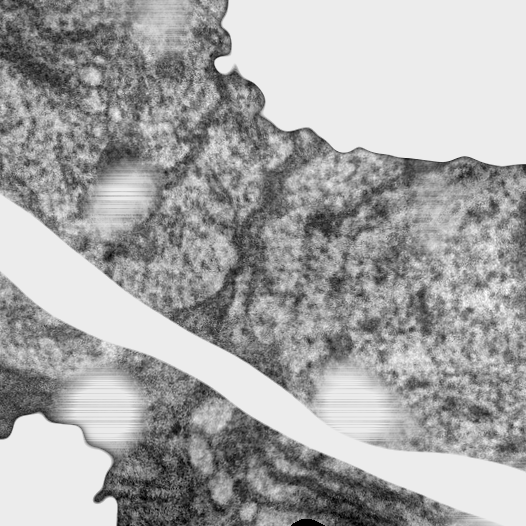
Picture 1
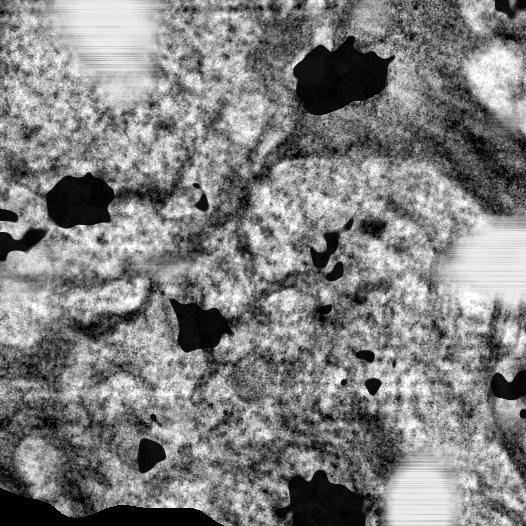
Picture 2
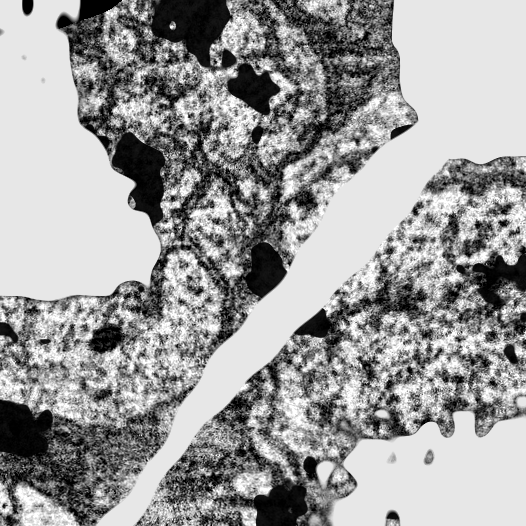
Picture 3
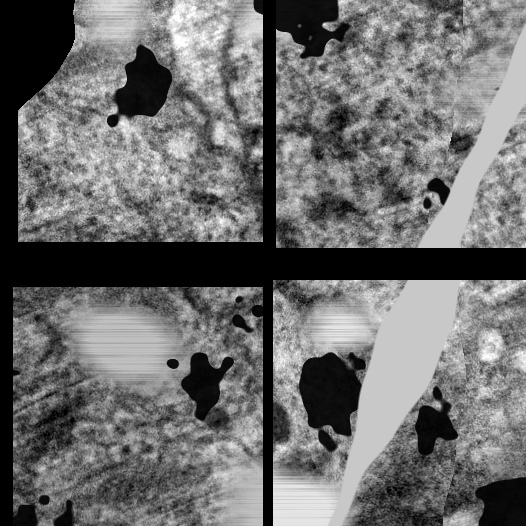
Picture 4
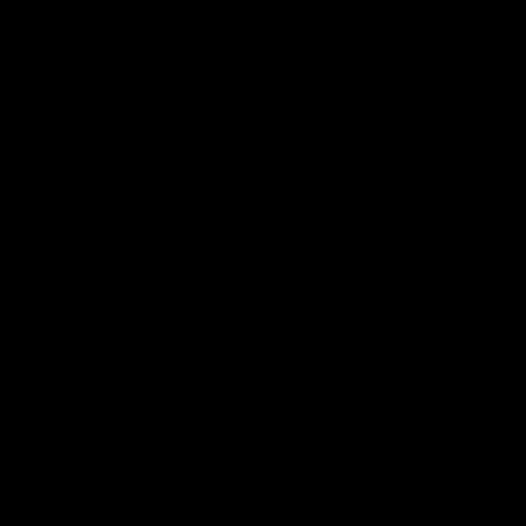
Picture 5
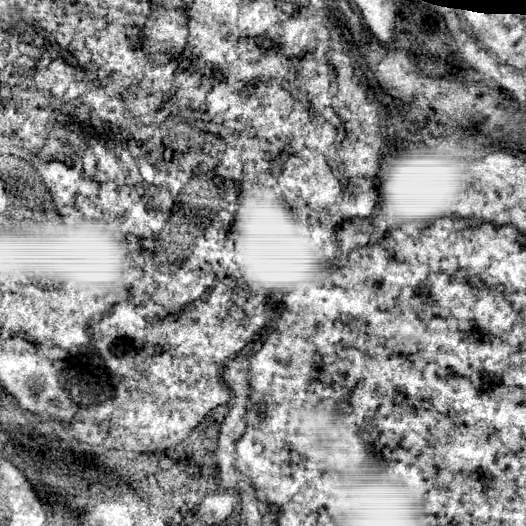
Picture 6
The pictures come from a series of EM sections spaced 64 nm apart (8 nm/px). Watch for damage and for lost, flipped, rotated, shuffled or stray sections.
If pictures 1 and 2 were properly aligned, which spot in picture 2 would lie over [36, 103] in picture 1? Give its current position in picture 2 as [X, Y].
[390, 397]

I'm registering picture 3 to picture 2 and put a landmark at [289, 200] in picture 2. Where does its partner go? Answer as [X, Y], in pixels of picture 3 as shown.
[191, 329]

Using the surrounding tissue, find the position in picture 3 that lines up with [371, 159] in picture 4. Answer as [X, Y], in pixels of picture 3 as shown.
[381, 345]

